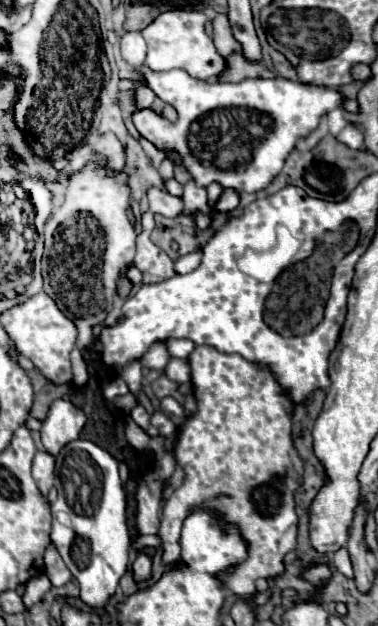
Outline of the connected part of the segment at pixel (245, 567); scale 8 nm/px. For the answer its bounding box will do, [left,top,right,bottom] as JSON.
[160,346,302,594]

